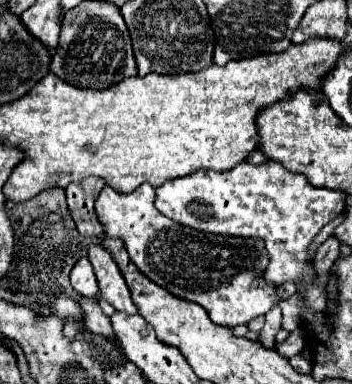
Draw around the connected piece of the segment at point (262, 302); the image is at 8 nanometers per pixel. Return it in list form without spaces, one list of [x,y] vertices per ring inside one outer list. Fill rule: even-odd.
[[[146,183],[128,195],[106,185],[96,199],[96,213],[106,227],[106,237],[122,239],[132,263],[146,277],[172,295],[202,305],[210,319],[224,327],[246,325],[276,305],[276,287],[262,279],[266,269],[262,241],[194,231],[156,211],[154,199],[156,189]]]

